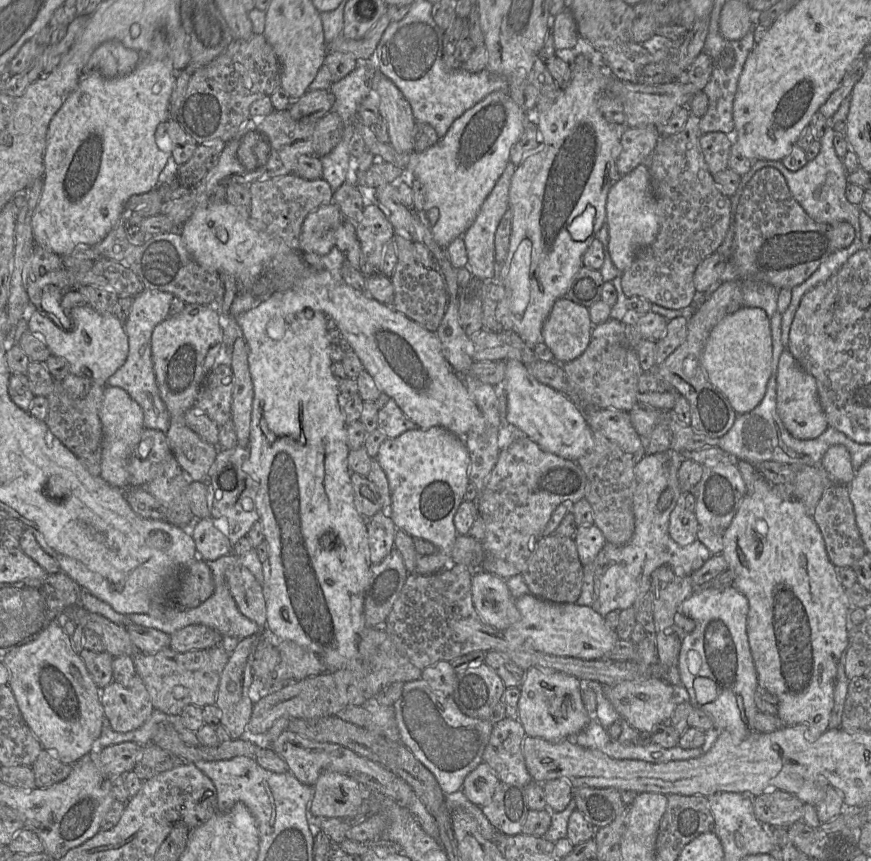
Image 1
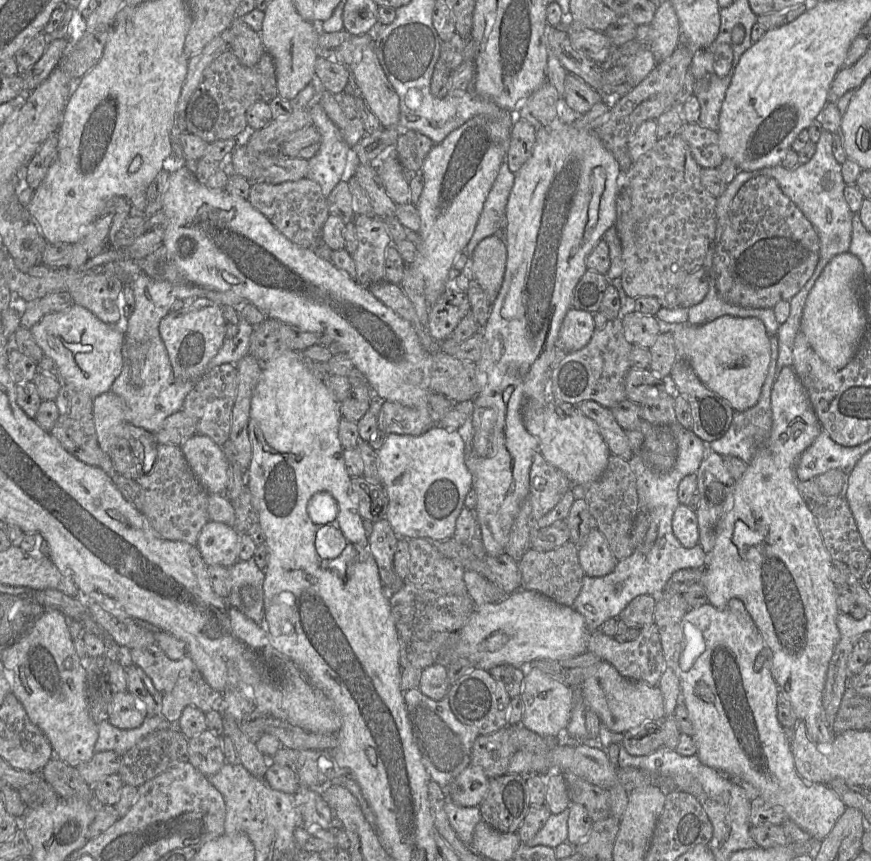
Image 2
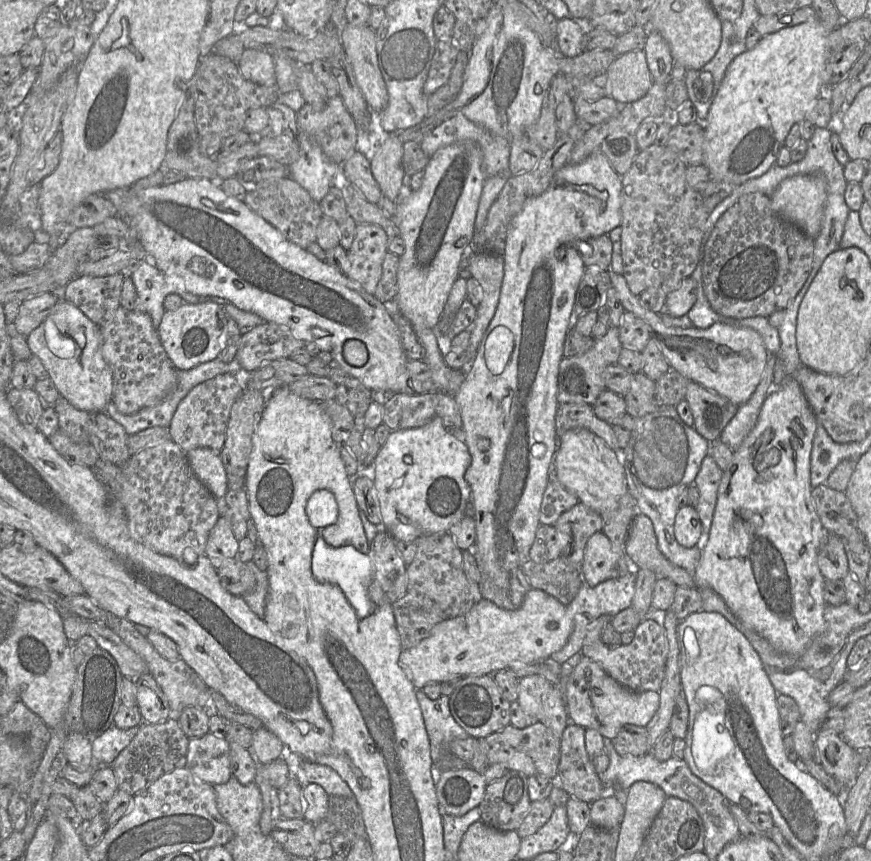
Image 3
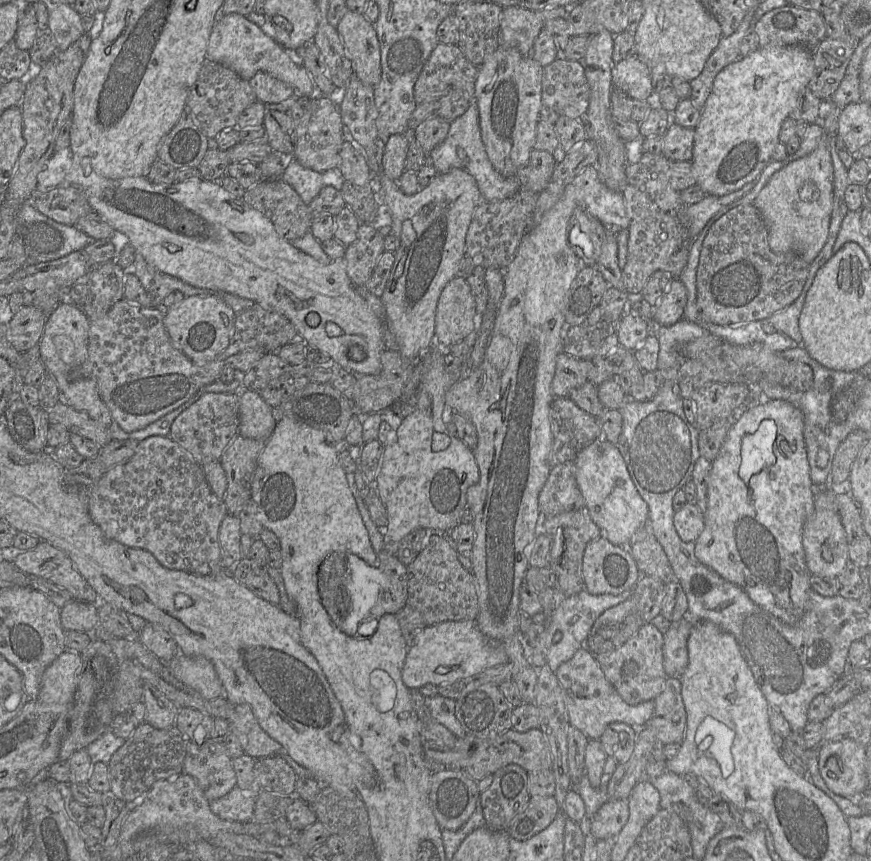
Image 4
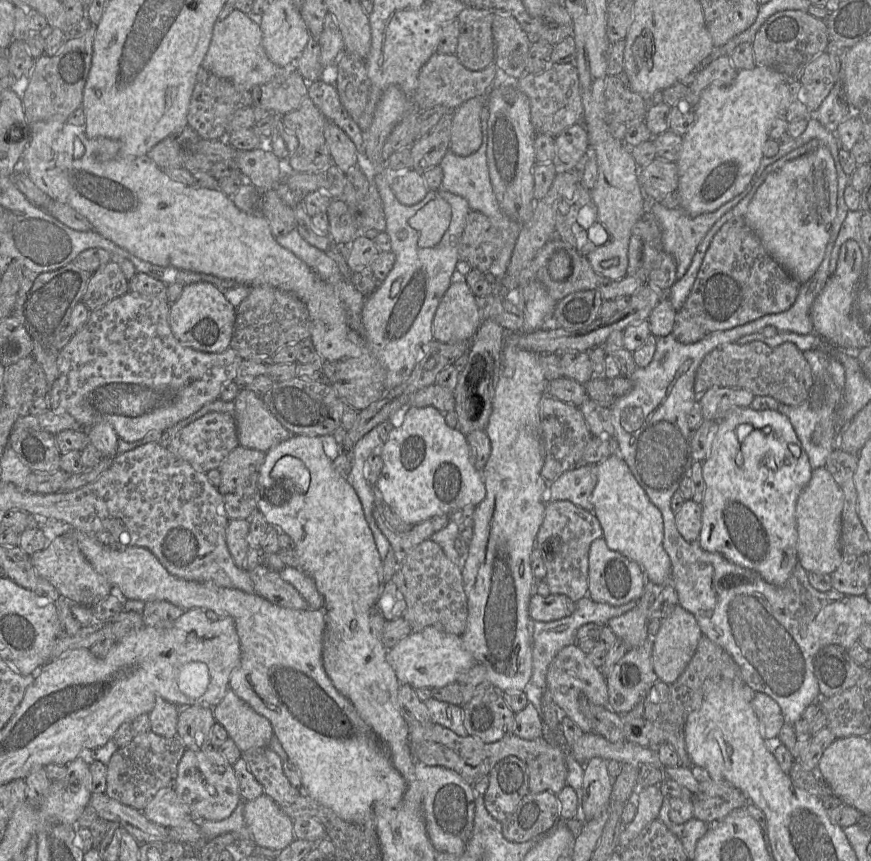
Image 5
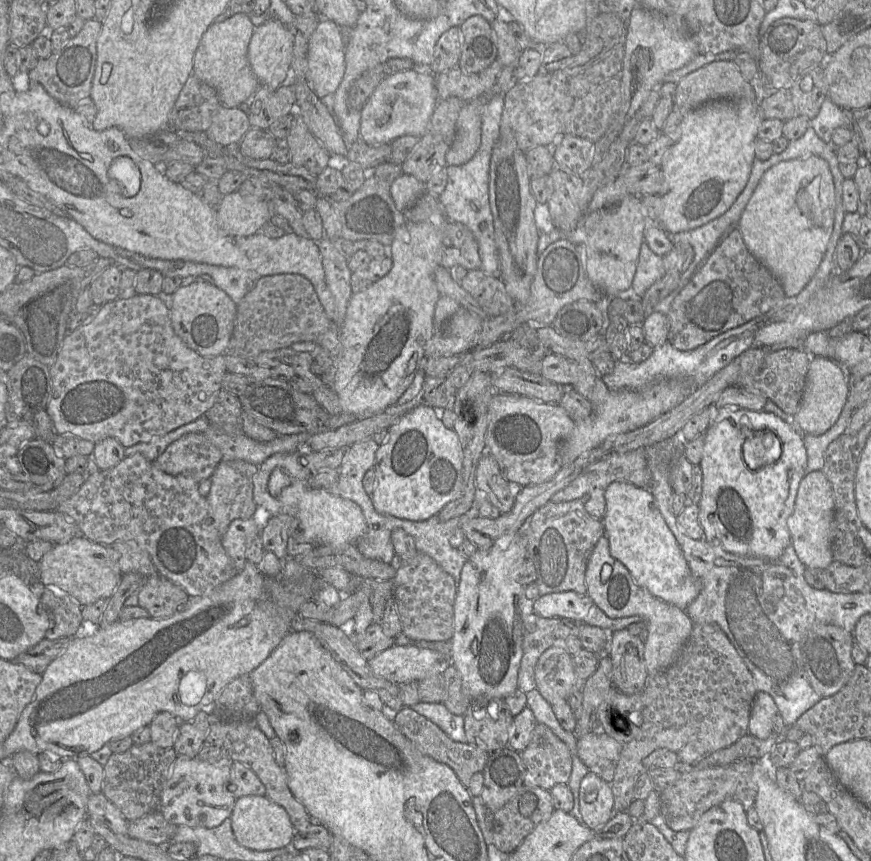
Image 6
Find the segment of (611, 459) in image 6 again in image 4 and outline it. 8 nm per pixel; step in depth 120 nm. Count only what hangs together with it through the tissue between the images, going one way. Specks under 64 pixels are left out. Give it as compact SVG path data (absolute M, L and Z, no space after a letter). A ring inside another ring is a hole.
M565 462L551 468L538 503L543 517L585 507L584 498L576 482L573 462Z

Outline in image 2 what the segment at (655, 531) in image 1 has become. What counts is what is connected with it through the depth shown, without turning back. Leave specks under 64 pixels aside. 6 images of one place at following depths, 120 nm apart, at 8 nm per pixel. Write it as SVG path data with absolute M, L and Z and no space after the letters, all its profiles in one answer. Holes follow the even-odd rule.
M668 513L658 515L660 520L657 525L658 538L656 537L654 545L648 552L635 549L630 556L618 560L614 570L605 576L590 577L584 574L582 588L572 607L584 617L588 634L600 629L606 620L618 618L622 610L637 596L647 594L653 596L656 601L659 600L663 596L667 581L684 566L689 566L689 569L704 567L707 554L703 548L699 544L692 548L682 546L673 530L667 529ZM671 556L678 558L669 558Z

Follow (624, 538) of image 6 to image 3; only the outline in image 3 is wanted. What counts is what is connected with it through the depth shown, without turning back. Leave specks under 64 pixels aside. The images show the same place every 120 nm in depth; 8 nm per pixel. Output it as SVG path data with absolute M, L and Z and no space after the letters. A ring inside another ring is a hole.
M572 429L558 438L553 466L560 483L598 514L615 509L619 499L628 493L621 454L587 429Z

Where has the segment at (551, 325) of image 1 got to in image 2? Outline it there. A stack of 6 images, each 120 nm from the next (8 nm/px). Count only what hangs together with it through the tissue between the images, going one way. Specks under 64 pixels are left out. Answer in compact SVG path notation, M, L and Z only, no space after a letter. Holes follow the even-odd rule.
M571 307L560 327L557 346L567 353L583 348L595 330L593 314Z

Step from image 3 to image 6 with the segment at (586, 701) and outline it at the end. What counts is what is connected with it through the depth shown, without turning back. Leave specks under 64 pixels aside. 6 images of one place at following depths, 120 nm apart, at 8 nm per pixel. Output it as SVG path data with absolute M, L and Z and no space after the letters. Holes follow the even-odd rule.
M556 644L539 657L534 670L537 689L551 704L567 700L574 690L584 686L574 669L572 655L564 646Z

